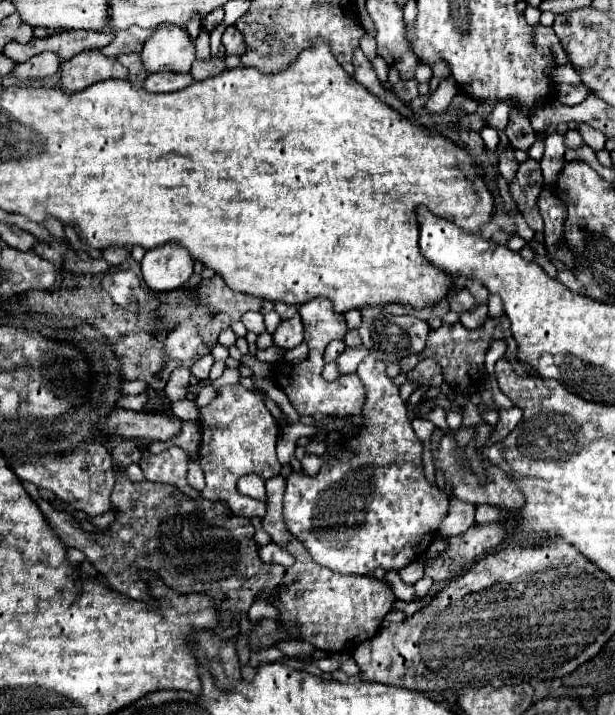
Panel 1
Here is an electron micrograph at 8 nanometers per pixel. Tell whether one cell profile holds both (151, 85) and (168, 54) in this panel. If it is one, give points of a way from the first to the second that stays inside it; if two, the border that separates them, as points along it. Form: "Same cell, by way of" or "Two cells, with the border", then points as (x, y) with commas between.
Two cells, with the border (148, 74), (160, 72), (173, 72), (182, 74), (190, 73)

